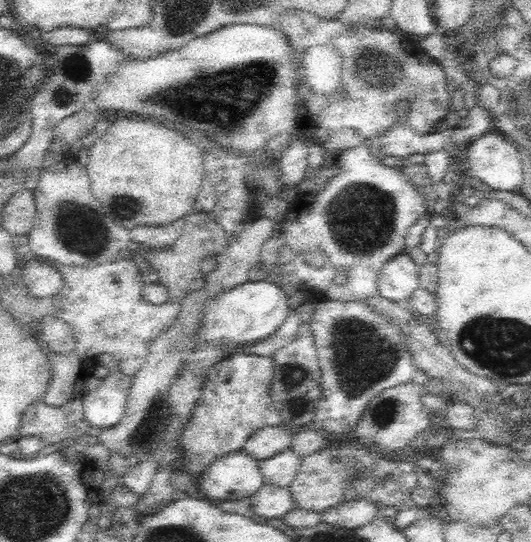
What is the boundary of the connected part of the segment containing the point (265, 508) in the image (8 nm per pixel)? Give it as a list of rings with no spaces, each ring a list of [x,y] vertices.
[[[264,484],[251,495],[251,509],[260,517],[284,517],[295,507],[294,498],[288,488]]]

